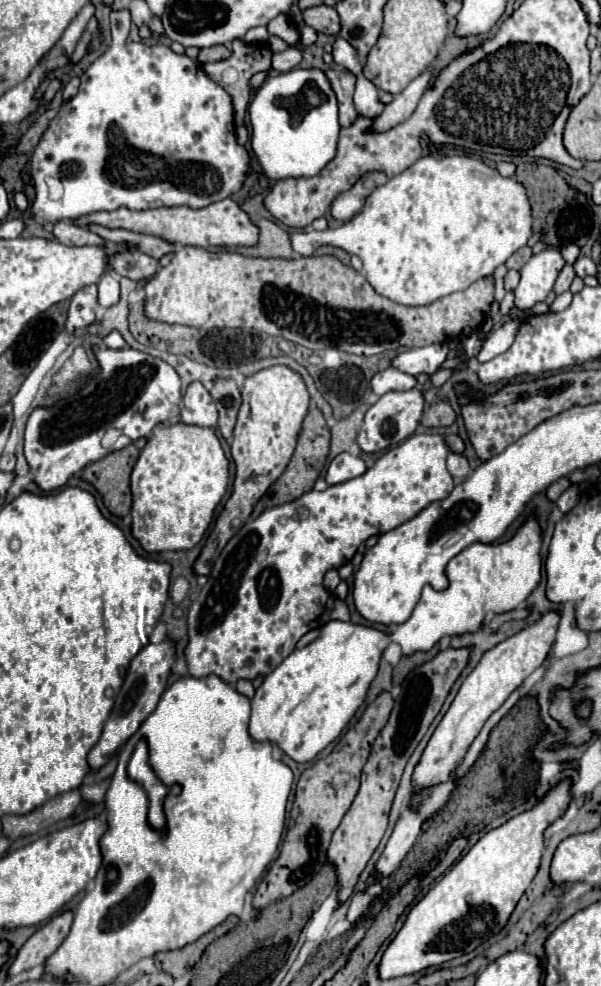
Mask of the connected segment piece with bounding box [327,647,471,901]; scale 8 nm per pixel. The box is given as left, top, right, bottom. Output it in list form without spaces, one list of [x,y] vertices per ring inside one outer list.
[[[449,647],[449,649],[441,651],[441,653],[437,653],[435,659],[431,659],[425,665],[413,669],[405,677],[403,691],[395,699],[395,707],[391,711],[391,717],[389,717],[387,725],[381,729],[379,737],[375,739],[371,755],[369,755],[369,759],[367,759],[367,763],[363,767],[361,789],[359,789],[353,805],[345,813],[341,825],[337,827],[337,831],[333,835],[333,841],[331,841],[331,847],[327,851],[329,861],[337,867],[337,875],[339,875],[339,883],[341,883],[339,901],[345,901],[351,895],[359,873],[365,869],[369,857],[377,849],[377,845],[379,845],[379,841],[381,841],[381,837],[383,837],[383,833],[387,829],[389,809],[391,809],[393,795],[397,791],[401,773],[403,773],[403,769],[407,765],[407,759],[411,757],[411,753],[415,751],[415,747],[419,745],[419,741],[427,733],[431,721],[441,711],[441,705],[447,699],[455,679],[467,667],[469,653],[471,653],[469,647],[461,647],[461,649]]]

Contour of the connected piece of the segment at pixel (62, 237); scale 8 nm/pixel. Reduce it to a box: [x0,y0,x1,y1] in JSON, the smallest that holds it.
[53,221,107,247]

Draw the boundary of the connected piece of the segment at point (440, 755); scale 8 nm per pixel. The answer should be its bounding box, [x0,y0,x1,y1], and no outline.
[411,611,559,793]

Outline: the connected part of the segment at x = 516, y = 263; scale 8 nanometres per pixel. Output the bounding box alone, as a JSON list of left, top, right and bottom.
[507,247,531,269]

